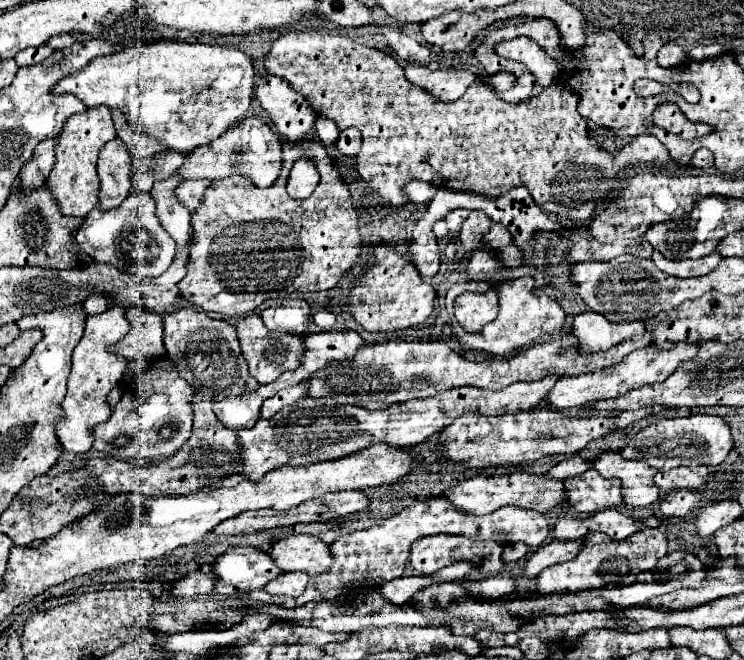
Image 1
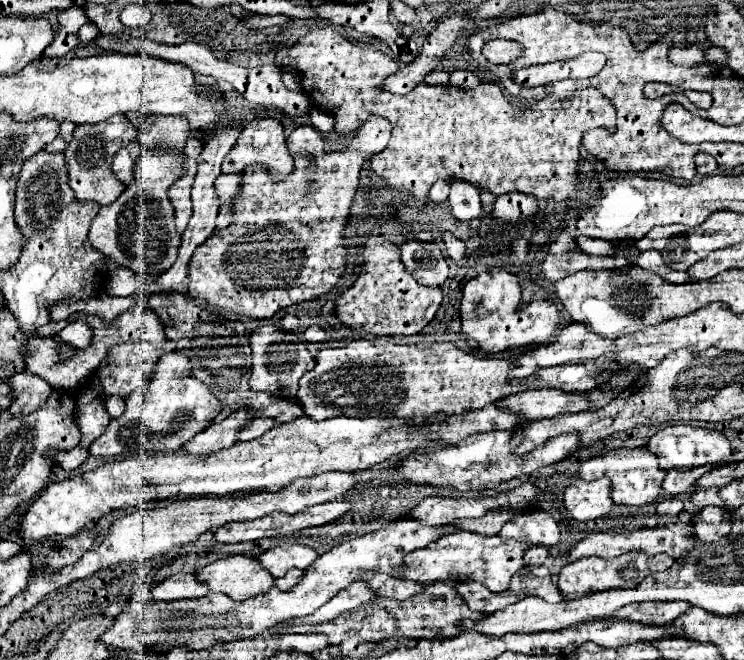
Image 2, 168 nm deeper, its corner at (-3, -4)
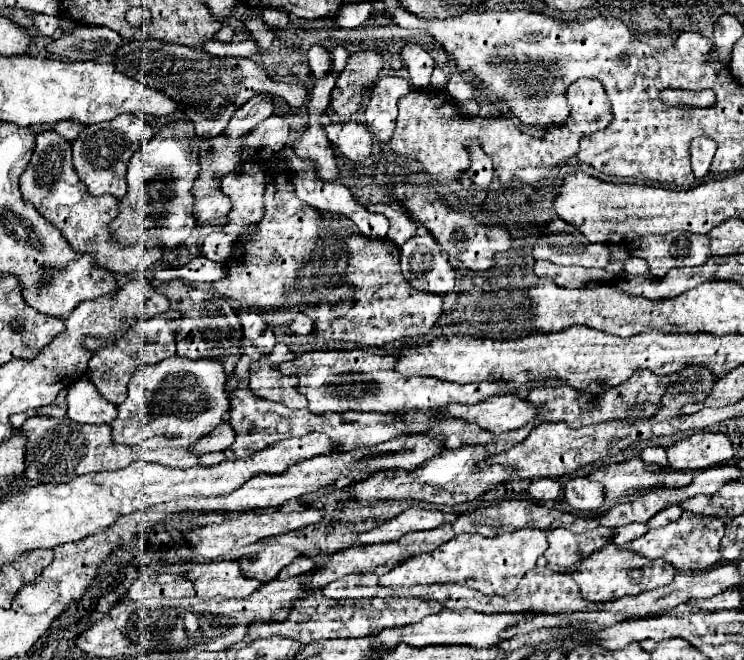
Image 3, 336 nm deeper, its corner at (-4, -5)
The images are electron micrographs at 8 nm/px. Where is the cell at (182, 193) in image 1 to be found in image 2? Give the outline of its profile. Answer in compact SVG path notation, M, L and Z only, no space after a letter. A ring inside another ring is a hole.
M221 174L215 180L215 188L219 192L221 198L221 208L219 208L219 222L217 222L217 230L223 230L227 226L233 224L233 198L241 192L241 184L243 184L243 174Z

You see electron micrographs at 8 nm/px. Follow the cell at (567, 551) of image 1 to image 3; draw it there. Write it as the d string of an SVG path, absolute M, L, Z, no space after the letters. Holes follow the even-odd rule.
M684 511L680 519L668 523L666 527L650 529L646 535L626 543L624 547L628 547L634 553L640 553L646 559L664 559L664 561L672 563L676 569L696 571L696 569L708 569L722 559L720 557L720 539L722 537L724 537L724 523L720 519Z

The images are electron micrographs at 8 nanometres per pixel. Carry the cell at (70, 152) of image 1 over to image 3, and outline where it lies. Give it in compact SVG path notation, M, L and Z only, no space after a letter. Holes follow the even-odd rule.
M120 115L114 121L88 125L80 131L78 139L72 141L72 157L74 169L80 181L86 185L90 195L112 195L122 199L126 195L126 167L130 157L154 137L152 127L142 121L138 115Z

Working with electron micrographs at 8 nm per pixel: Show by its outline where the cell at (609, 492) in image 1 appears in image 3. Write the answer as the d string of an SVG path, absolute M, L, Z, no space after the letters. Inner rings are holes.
M574 477L566 483L564 497L576 511L596 511L604 503L604 489L588 477Z

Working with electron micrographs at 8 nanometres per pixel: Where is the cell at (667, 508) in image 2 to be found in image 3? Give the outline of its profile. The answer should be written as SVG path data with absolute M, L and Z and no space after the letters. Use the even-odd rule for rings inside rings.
M674 505L674 507L668 507L668 509L662 509L660 513L656 513L646 525L650 527L650 529L656 529L656 527L664 527L664 525L668 525L670 521L676 521L678 517L682 515L682 509L680 509L680 505Z

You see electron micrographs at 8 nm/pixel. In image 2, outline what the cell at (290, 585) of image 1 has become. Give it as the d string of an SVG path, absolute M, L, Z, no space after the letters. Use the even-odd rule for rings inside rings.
M291 568L283 578L277 578L277 580L275 580L275 586L287 590L287 588L293 588L301 578L303 578L303 572L301 572L299 568Z

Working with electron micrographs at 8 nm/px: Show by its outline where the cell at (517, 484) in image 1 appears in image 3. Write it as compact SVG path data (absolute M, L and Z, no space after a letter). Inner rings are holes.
M410 507L396 515L394 519L384 523L384 529L388 529L388 541L398 541L406 533L414 531L430 531L436 529L442 523L452 523L460 517L460 513L454 511L432 511L432 509L422 509L422 507Z

